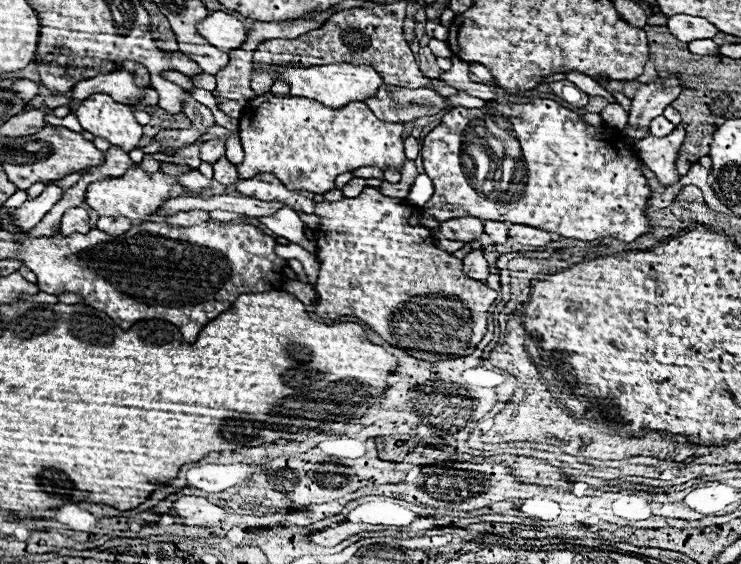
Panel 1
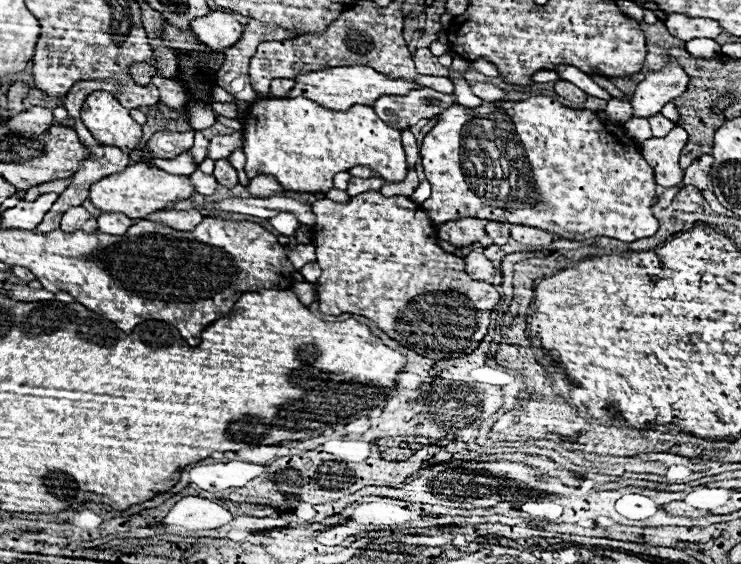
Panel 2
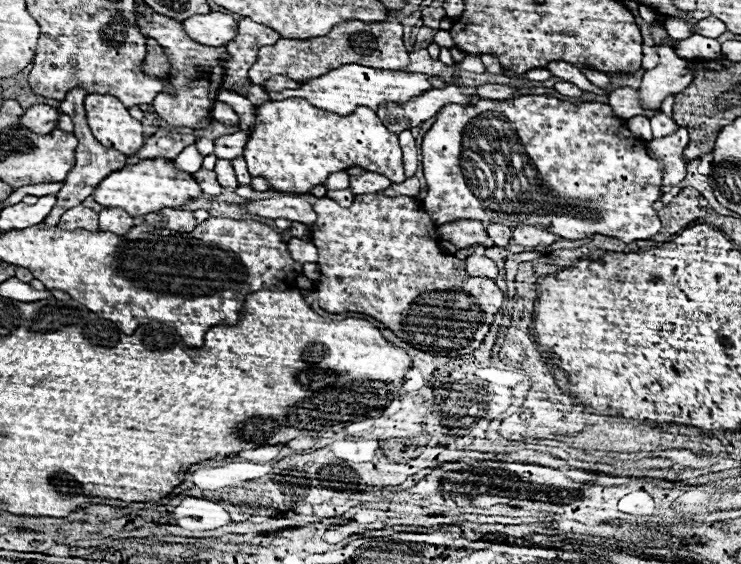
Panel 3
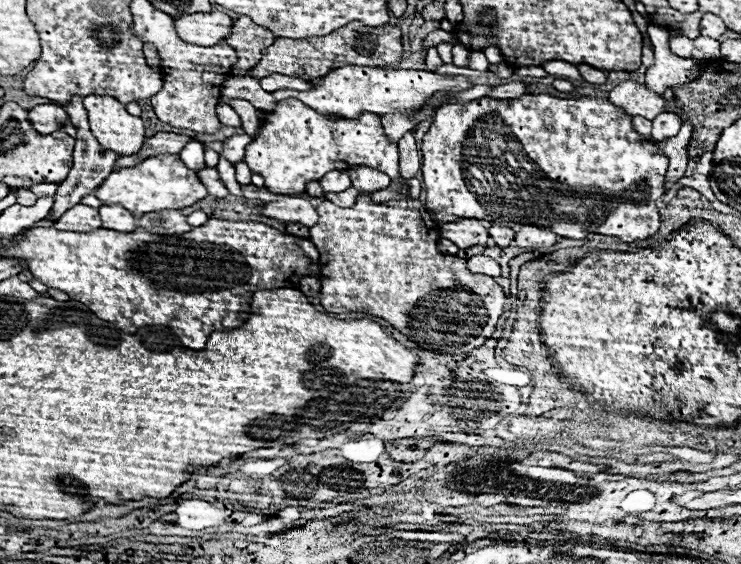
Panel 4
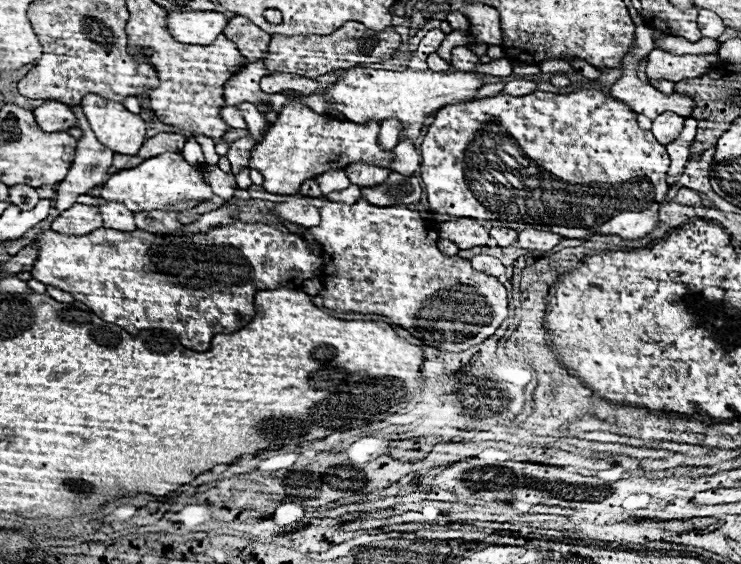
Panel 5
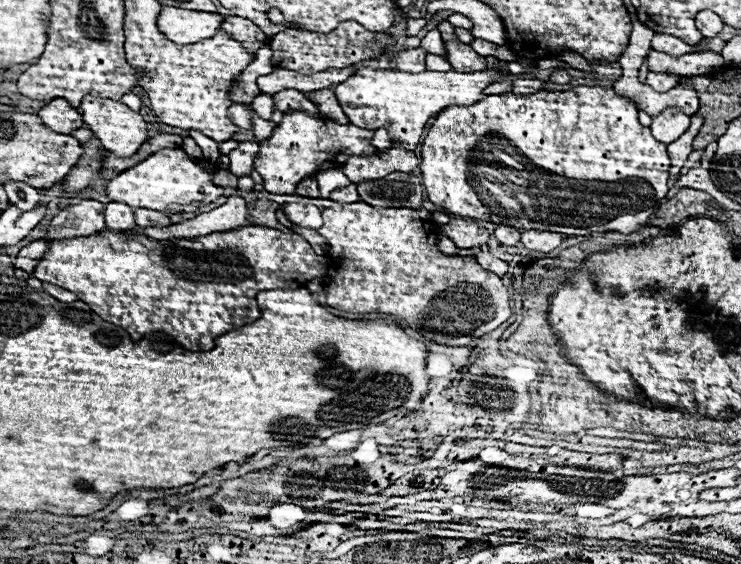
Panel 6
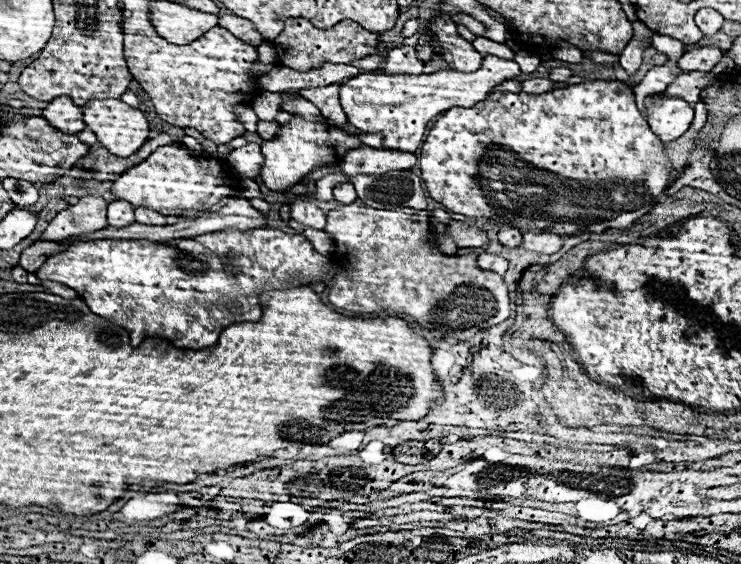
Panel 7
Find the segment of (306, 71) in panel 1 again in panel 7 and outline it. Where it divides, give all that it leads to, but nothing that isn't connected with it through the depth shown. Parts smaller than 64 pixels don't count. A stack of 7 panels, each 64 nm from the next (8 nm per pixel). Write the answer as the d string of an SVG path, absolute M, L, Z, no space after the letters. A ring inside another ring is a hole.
M486 56L482 68L476 72L434 72L422 76L386 76L364 72L350 78L340 88L340 104L348 116L348 122L362 132L382 134L384 150L416 152L422 142L426 124L432 116L452 108L470 108L486 98L498 84L520 76L520 68L514 60L504 60L498 56Z

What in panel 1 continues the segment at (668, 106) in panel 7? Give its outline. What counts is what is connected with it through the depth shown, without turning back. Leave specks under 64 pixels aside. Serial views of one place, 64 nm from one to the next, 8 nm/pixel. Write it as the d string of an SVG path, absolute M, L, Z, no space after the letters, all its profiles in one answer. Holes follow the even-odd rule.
M656 116L650 124L650 134L652 136L668 136L674 130L674 124L668 122L664 116Z

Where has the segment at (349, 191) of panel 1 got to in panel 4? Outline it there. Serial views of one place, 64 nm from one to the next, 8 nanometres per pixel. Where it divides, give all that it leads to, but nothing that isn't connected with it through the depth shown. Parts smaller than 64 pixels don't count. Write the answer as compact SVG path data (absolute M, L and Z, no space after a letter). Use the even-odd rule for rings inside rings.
M354 166L348 170L348 174L352 180L352 186L358 188L362 194L370 194L372 190L380 190L390 184L388 174L374 170L374 168L368 168L368 166Z

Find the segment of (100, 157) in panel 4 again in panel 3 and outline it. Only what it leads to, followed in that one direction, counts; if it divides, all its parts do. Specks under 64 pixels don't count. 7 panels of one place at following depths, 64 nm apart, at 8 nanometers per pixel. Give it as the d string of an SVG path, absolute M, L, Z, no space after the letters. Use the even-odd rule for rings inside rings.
M74 88L72 94L68 94L66 100L62 102L62 106L60 106L60 110L62 110L64 114L68 114L68 116L72 118L72 122L74 122L74 136L78 138L76 164L74 164L74 168L68 172L68 178L64 180L60 192L56 194L56 204L54 204L52 212L48 214L48 218L44 220L44 228L56 226L56 222L60 220L60 216L64 214L64 210L68 210L68 208L72 208L72 206L78 206L84 198L88 198L88 196L94 192L94 188L96 188L110 172L116 172L116 170L124 168L124 162L126 162L124 154L116 154L116 150L108 150L108 148L104 148L104 146L100 146L100 142L96 142L96 138L92 136L92 132L90 132L90 128L88 128L88 124L86 124L86 112L84 112L84 104L82 104L84 98L86 98L86 92L84 92L82 88Z

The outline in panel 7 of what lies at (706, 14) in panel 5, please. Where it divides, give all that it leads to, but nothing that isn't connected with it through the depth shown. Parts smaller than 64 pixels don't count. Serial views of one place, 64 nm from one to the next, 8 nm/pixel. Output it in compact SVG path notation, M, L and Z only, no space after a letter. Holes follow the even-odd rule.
M702 8L696 12L696 24L704 34L716 34L722 28L724 18L714 8Z

